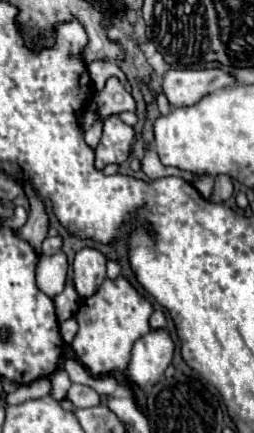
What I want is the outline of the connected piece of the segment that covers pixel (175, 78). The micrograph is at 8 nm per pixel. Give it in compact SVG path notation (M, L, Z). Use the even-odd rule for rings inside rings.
M169 69L163 77L163 93L173 107L191 107L203 95L237 85L229 71L209 69Z

